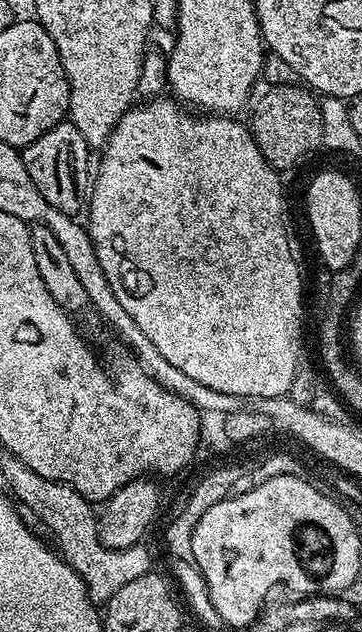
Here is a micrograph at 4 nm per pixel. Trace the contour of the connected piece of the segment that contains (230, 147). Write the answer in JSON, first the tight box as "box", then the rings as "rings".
{"box":[87,96,303,400],"rings":[[[169,96],[153,98],[150,102],[143,103],[142,106],[134,105],[119,120],[119,124],[115,126],[100,151],[100,154],[102,153],[101,163],[98,166],[96,163],[95,177],[91,182],[91,193],[87,198],[87,214],[89,210],[87,229],[95,244],[95,256],[99,256],[99,264],[103,267],[103,276],[107,276],[107,281],[111,284],[111,292],[115,292],[119,304],[123,304],[127,316],[131,316],[131,320],[135,320],[135,324],[139,324],[140,330],[147,335],[147,340],[151,340],[151,344],[155,344],[159,356],[164,356],[169,363],[175,364],[175,368],[187,372],[187,376],[191,376],[191,380],[199,380],[199,384],[207,384],[207,388],[215,388],[215,392],[227,392],[231,396],[239,396],[243,400],[247,398],[283,398],[289,394],[291,384],[295,380],[297,365],[303,356],[303,350],[301,350],[301,270],[297,267],[297,258],[293,255],[292,244],[289,243],[289,230],[285,227],[285,190],[281,187],[282,175],[274,170],[271,163],[263,156],[263,152],[257,146],[257,141],[253,138],[252,129],[246,123],[244,126],[241,122],[233,121],[237,120],[229,116],[206,116],[201,112],[190,112],[183,108],[182,103]]]}

